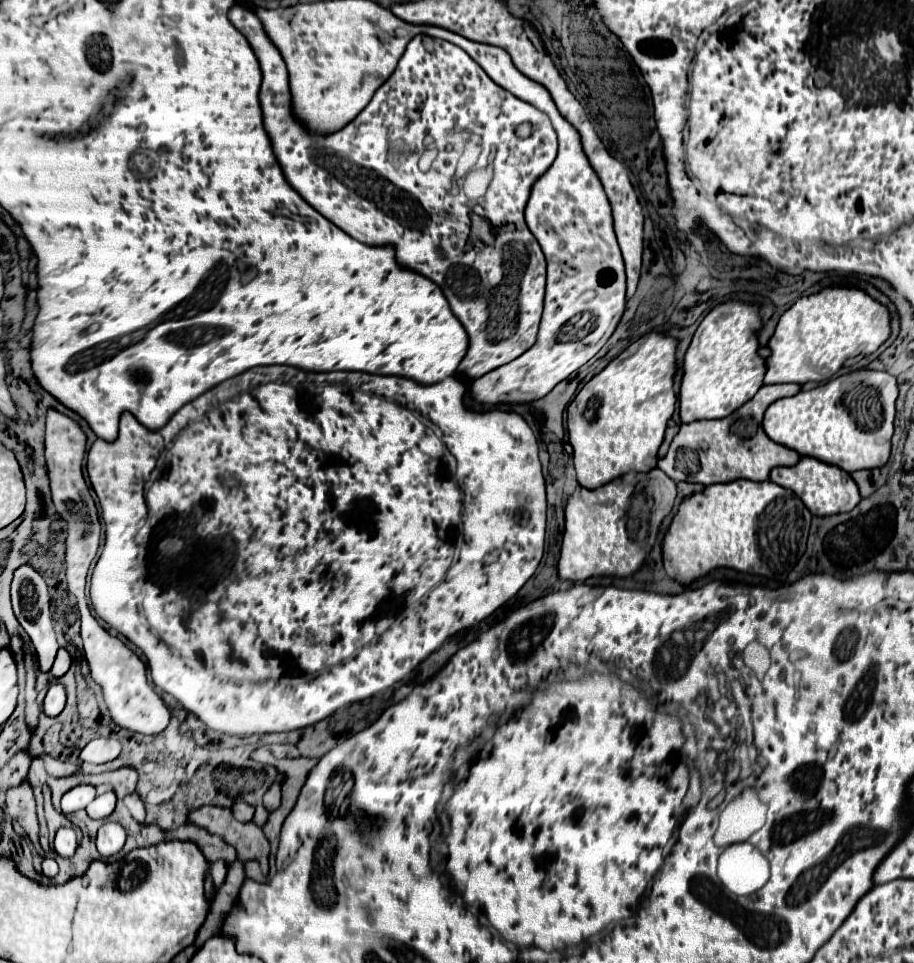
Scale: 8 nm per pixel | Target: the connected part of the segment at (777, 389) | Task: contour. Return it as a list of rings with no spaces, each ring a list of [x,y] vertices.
[[[773,384],[761,386],[759,392],[735,410],[731,416],[721,420],[699,420],[691,424],[681,424],[679,434],[673,438],[669,452],[663,460],[659,460],[659,468],[673,478],[675,482],[697,482],[703,486],[717,482],[731,482],[739,478],[747,480],[767,480],[769,470],[775,466],[795,466],[799,462],[799,454],[787,446],[775,444],[763,430],[763,414],[767,406],[783,396],[795,396],[799,392],[799,384]]]

